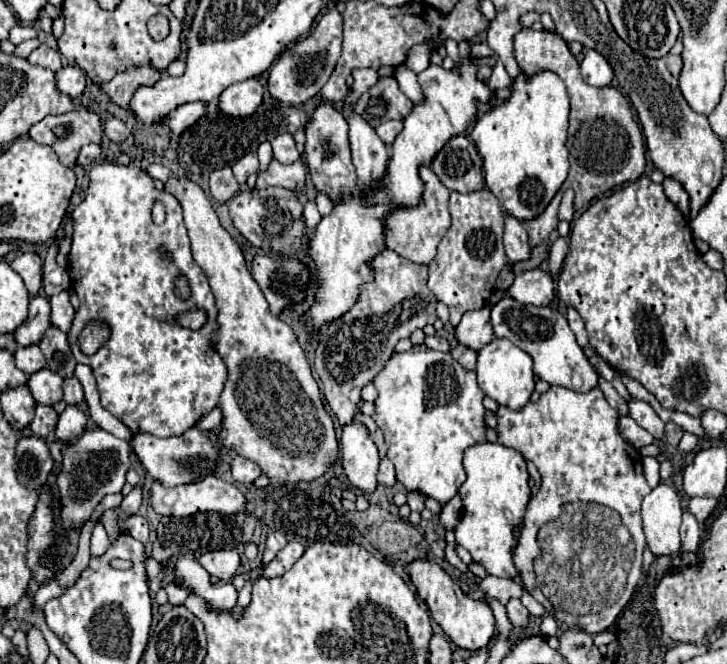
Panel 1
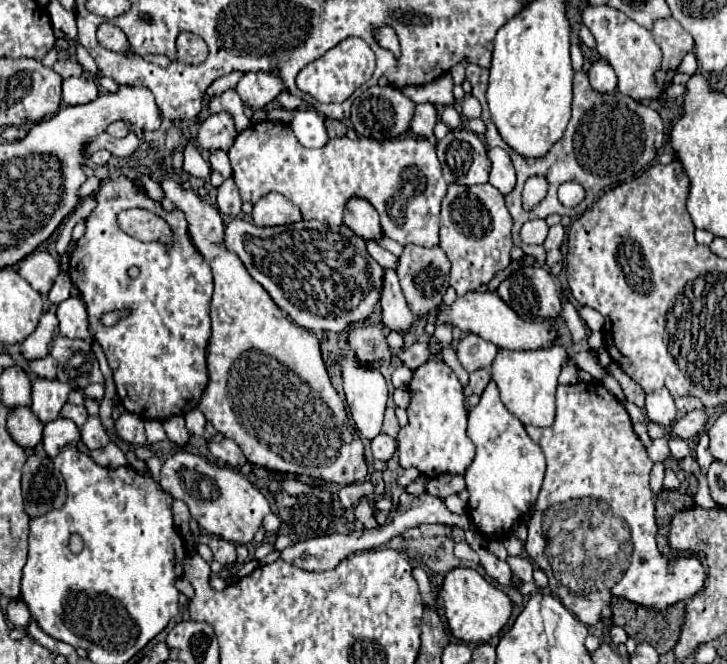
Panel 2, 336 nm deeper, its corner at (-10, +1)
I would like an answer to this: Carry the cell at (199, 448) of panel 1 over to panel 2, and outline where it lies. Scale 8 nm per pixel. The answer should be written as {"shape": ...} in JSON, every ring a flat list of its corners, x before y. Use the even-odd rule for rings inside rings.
{"shape":[[131,412,121,414,121,418,115,422,115,432,121,440,125,440,131,446,145,446,147,444,143,420]]}

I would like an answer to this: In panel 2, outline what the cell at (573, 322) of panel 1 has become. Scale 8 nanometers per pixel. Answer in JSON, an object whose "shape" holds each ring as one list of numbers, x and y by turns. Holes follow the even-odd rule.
{"shape":[[579,306,579,316,589,326,589,330,601,330,603,316,599,316,599,312,595,312,595,308,591,308,591,306]]}

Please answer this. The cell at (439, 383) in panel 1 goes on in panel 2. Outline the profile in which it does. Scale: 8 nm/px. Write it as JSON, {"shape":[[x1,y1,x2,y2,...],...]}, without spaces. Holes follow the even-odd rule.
{"shape":[[431,360,413,372,409,394,409,424,401,428,397,436,401,466,417,466,419,472,429,478,443,472,463,474,475,456,475,446,467,436,465,396,455,372,441,360]]}

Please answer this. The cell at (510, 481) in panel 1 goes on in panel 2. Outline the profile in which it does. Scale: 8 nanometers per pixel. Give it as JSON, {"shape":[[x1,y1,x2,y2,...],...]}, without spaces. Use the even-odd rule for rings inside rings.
{"shape":[[493,380,481,394,479,404,469,412,467,434,477,448,477,454,465,472,469,490,467,514,481,534,503,538,519,518,533,508,545,476,545,456,529,438,525,426,501,404,499,390]]}

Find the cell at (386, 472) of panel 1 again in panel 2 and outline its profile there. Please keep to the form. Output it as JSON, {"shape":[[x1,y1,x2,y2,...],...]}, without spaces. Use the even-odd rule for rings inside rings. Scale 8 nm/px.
{"shape":[[379,434,379,436,375,436,375,440,371,440,371,450,373,450,373,456,377,460,387,462,397,450,397,440,387,436,387,434]]}

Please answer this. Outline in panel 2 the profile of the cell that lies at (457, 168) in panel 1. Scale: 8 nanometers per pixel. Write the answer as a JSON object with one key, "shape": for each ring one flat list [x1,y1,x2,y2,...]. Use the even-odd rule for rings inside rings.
{"shape":[[457,128,437,144,437,156,445,180,451,184,485,184,489,178,491,162,483,140,471,130]]}

